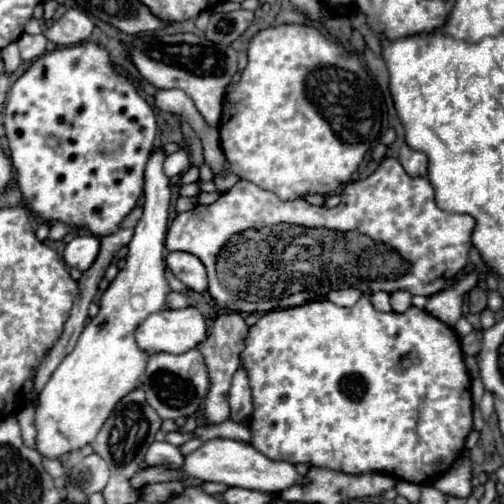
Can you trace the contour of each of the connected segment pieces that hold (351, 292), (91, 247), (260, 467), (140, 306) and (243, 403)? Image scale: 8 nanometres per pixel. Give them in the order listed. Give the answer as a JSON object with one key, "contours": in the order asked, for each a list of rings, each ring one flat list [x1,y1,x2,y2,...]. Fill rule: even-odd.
{"contours":[[[345,288,345,290,333,290,327,294,327,300,337,304,337,306,353,306,363,294,357,292,355,288]],[[83,234,83,236,75,236,65,246,63,260,67,266,85,272,95,262,97,254,99,254,99,238,93,234]],[[213,438,203,442,203,446,191,454,185,456,181,468,169,468,167,464,157,464,157,466,147,466,141,468,133,478,131,486,135,490,141,490,149,484,157,482,171,482,171,480,189,480,197,478,203,482,221,482,227,486,239,486,239,488,249,488,249,490,259,490,259,492,281,492,293,484,305,484,307,480,295,472,295,466,289,462,273,462,267,456,259,454,251,444,231,440,231,438]],[[159,146,153,150,147,170,145,170,145,204,143,204,143,216,135,228,135,234,129,242,129,254,125,260,125,268,119,270,117,278,111,282,111,286,101,296,101,310,99,314,85,326,85,332,79,336,79,342,75,350,65,356,65,360,59,364,59,368,53,372,49,382,45,384,43,392,39,394,39,404,35,406,35,448,41,456,57,460,63,454,81,450,83,446,91,444,109,418,115,404,129,394,133,388,141,384,141,372,147,364,147,352,141,352,137,348,137,342,133,340,133,332,145,316,165,310,165,298,169,292,169,284,165,280,165,266,163,266,163,250,165,250,165,236,167,236,167,220,169,220,169,206,171,206,171,180,167,174,163,174,163,162,167,154,165,148]],[[239,368,233,376,233,384,229,390,229,406,231,406,231,420,237,424,247,424,253,414,251,404,251,388,247,382,247,372]]]}

